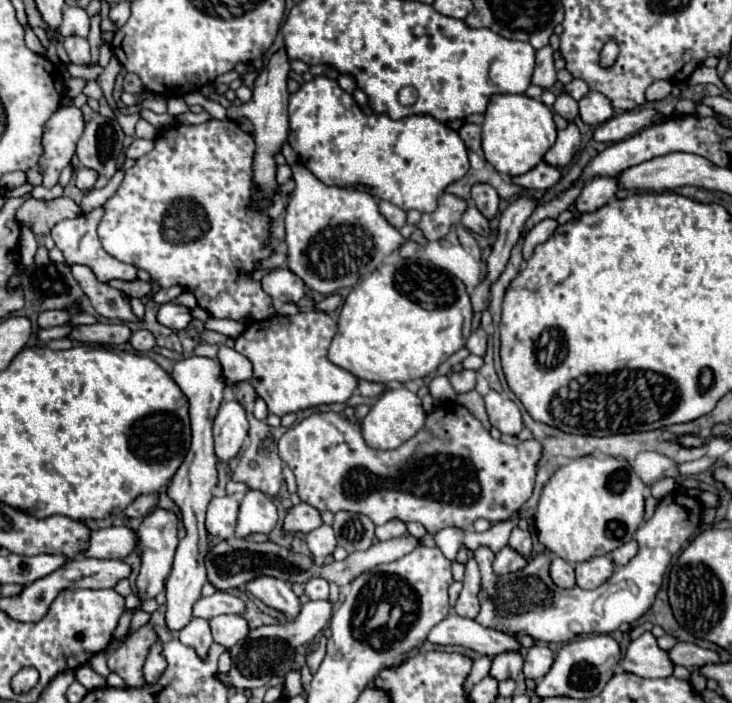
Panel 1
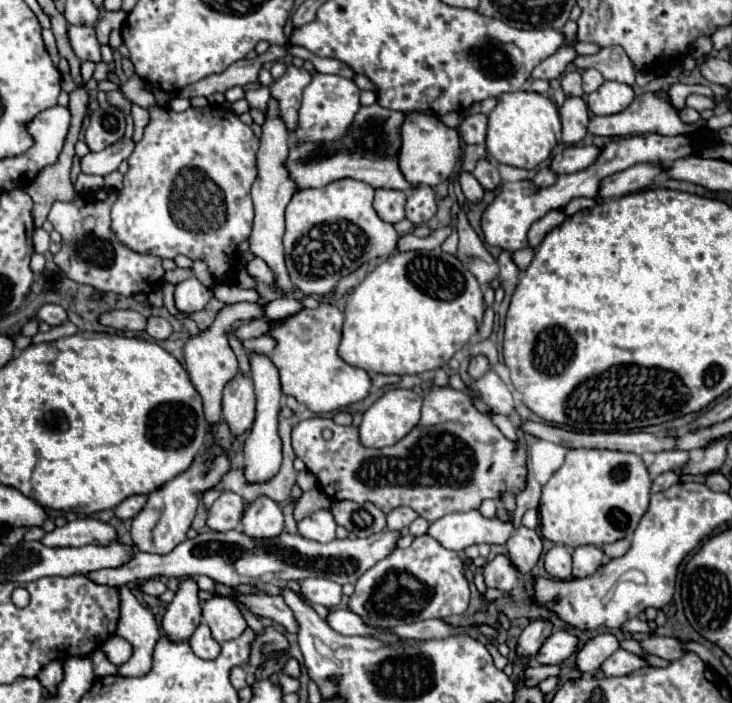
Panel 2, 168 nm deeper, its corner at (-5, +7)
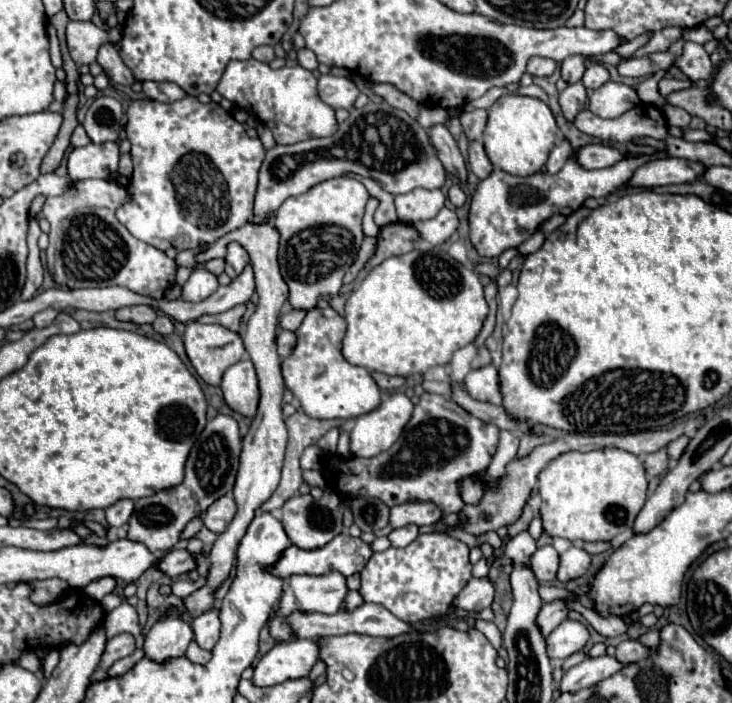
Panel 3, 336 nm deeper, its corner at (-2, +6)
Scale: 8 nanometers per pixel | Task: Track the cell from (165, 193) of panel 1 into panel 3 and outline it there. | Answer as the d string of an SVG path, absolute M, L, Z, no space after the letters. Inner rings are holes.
M192 95L174 103L138 99L130 103L126 115L126 137L132 145L130 157L134 163L134 175L128 187L128 191L132 191L132 201L124 203L116 211L116 217L136 239L160 251L168 247L182 251L198 245L212 245L222 235L248 223L248 215L252 215L252 195L258 183L256 175L266 153L260 139L248 137L244 127L218 103L204 105Z

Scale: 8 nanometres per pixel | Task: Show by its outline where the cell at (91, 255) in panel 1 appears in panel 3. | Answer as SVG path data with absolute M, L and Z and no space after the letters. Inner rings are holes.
M110 178L78 181L66 193L46 199L42 209L42 215L50 221L46 265L58 285L68 289L120 285L152 299L162 299L166 289L174 285L176 261L166 257L164 251L132 237L116 219L116 209L126 201L130 201L127 187Z

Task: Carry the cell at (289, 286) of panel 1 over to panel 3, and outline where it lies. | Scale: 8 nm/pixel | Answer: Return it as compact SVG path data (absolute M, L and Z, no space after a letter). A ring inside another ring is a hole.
M228 243L224 261L226 261L226 273L230 277L236 277L244 269L244 263L248 263L248 253L240 243Z

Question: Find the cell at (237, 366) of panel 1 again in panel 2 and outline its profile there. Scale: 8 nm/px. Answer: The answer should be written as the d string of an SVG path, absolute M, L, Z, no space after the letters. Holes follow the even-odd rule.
M267 336L243 340L241 344L247 350L247 354L265 354L265 356L269 356L271 350L273 350L273 346L275 346L275 342L271 342L271 338L267 338Z

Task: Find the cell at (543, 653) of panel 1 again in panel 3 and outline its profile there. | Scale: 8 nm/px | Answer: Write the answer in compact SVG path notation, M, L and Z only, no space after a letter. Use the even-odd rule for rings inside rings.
M566 619L546 639L548 641L548 657L550 659L566 659L572 653L580 651L586 645L588 637L590 637L590 633L584 623Z

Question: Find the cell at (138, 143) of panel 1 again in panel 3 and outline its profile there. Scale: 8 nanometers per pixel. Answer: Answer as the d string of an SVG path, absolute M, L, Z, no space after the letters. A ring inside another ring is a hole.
M88 143L74 147L68 155L68 177L70 181L82 179L108 179L118 169L118 145L116 143Z

